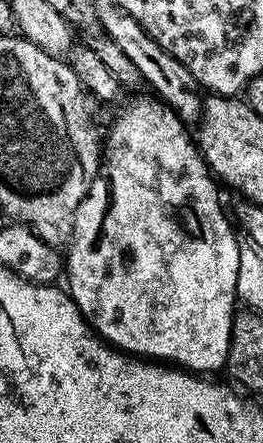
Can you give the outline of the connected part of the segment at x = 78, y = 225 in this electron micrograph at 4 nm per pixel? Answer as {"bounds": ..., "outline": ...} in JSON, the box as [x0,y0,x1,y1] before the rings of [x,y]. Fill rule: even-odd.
{"bounds":[64,96,241,375],"outline":[[[153,96],[142,97],[139,101],[134,101],[122,114],[115,116],[113,118],[112,124],[109,126],[108,132],[110,132],[110,138],[105,138],[104,148],[100,153],[100,164],[98,167],[98,176],[94,178],[92,187],[88,191],[88,195],[80,203],[80,207],[76,211],[74,216],[74,233],[71,235],[68,242],[68,250],[70,249],[70,254],[67,252],[64,257],[64,277],[65,280],[70,280],[70,285],[68,284],[68,292],[70,297],[76,303],[76,307],[81,311],[83,317],[86,319],[86,324],[106,342],[107,345],[113,347],[115,350],[121,351],[126,355],[133,355],[139,359],[153,359],[158,363],[169,363],[171,366],[177,367],[183,371],[189,371],[195,375],[210,375],[213,369],[221,370],[226,364],[226,353],[230,350],[230,328],[232,327],[232,319],[234,318],[236,312],[236,298],[237,293],[237,267],[240,266],[240,255],[241,248],[240,242],[238,243],[238,237],[234,234],[235,226],[232,224],[230,226],[230,221],[226,218],[226,213],[222,210],[222,201],[218,198],[218,185],[219,182],[215,180],[210,171],[210,166],[206,163],[206,158],[202,156],[201,148],[197,144],[194,145],[190,142],[190,137],[186,134],[187,126],[184,124],[181,117],[166,104],[165,101],[161,99],[155,99]]]}

